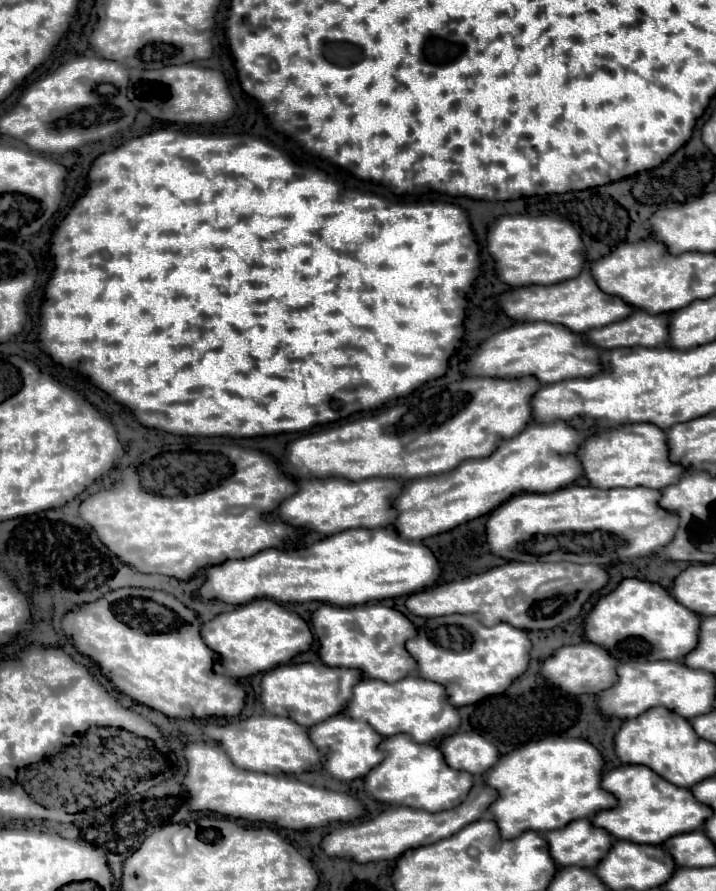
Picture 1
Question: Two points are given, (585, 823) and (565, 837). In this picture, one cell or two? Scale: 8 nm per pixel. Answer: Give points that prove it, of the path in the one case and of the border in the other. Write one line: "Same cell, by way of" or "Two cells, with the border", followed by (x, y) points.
Same cell, by way of (577, 836)

